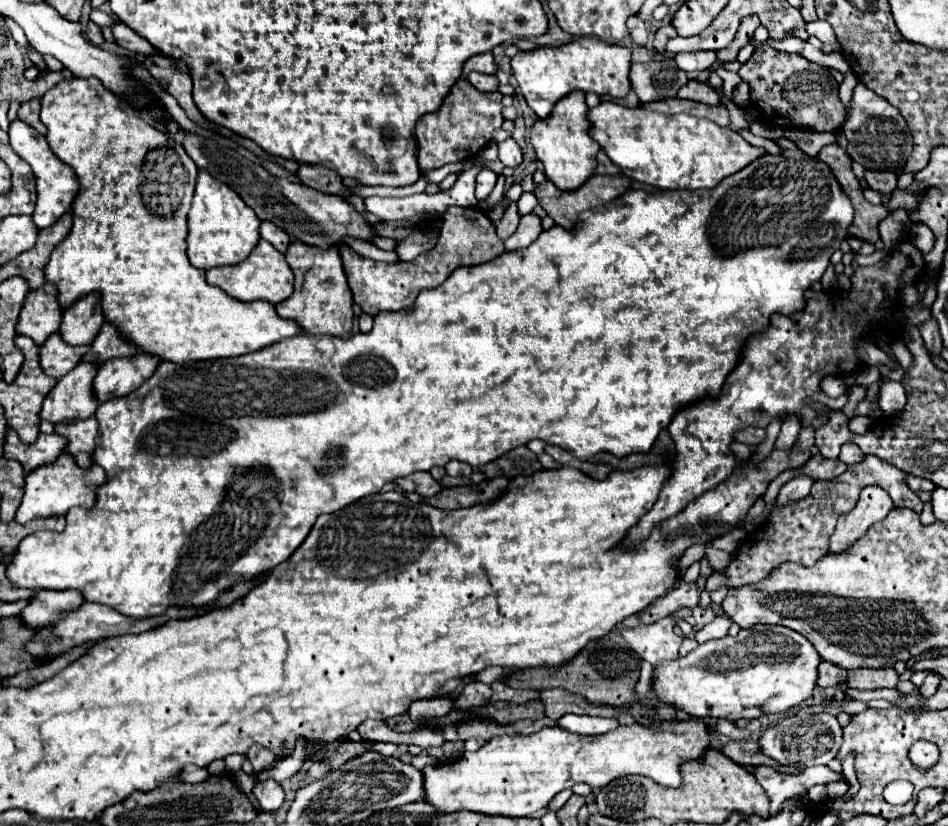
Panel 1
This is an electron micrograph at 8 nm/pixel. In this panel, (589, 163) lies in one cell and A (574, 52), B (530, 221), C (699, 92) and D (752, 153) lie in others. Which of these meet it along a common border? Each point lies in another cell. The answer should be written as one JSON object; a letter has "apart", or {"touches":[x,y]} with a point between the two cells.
{"A":{"touches":[561,100]},"B":"apart","C":"apart","D":{"touches":[591,130]}}

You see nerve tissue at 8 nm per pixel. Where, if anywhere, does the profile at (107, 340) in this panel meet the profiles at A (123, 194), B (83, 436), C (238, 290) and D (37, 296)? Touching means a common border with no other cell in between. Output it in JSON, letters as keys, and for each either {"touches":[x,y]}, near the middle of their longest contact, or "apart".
{"A":{"touches":[120,336]},"B":"apart","C":"apart","D":"apart"}

